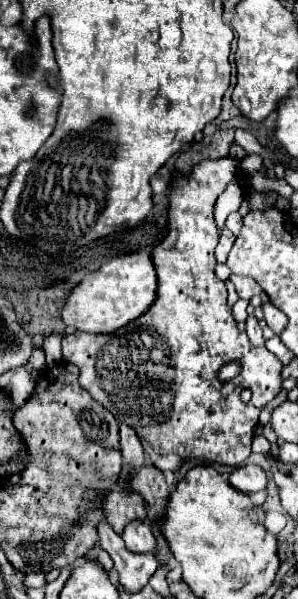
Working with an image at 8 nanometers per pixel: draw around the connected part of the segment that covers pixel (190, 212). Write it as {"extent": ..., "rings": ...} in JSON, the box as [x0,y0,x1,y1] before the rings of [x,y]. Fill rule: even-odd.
{"extent":[62,158,282,470],"rings":[[[234,158],[202,160],[188,176],[182,172],[174,176],[168,196],[168,234],[152,252],[152,264],[158,276],[158,296],[150,310],[114,334],[104,336],[104,340],[86,332],[74,332],[62,340],[64,360],[78,366],[80,384],[94,396],[94,400],[106,406],[118,422],[126,422],[138,432],[144,450],[160,470],[178,470],[188,458],[242,466],[250,456],[250,444],[262,406],[282,390],[280,360],[266,348],[254,346],[246,332],[238,330],[232,310],[226,304],[226,284],[214,274],[214,248],[220,234],[214,226],[212,208],[216,198],[236,178],[238,168],[240,164]],[[230,360],[238,360],[242,372],[230,382],[220,382],[218,370]],[[244,388],[252,390],[252,400],[248,404],[240,400]]]}

